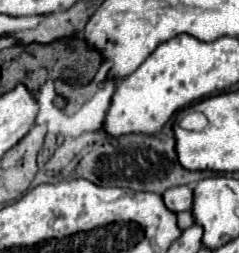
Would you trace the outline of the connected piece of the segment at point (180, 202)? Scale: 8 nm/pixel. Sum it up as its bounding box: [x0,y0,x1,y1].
[162,186,192,214]

